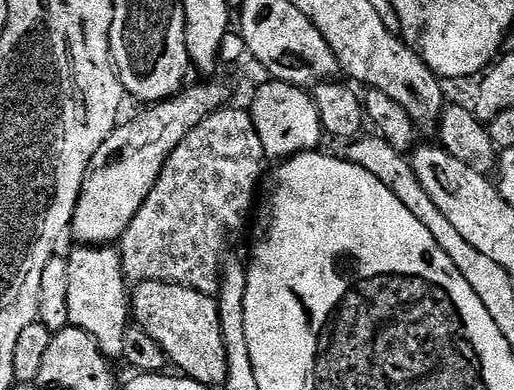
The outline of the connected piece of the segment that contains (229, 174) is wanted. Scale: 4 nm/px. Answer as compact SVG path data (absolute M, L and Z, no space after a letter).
M224 106L205 118L179 143L177 150L165 162L161 178L153 186L149 198L141 206L129 224L117 251L123 260L123 275L135 284L147 280L180 284L186 288L196 288L199 292L218 293L223 285L223 265L227 252L227 239L231 228L243 228L259 179L263 176L263 163L268 159L261 146L261 138L253 126L250 111Z

